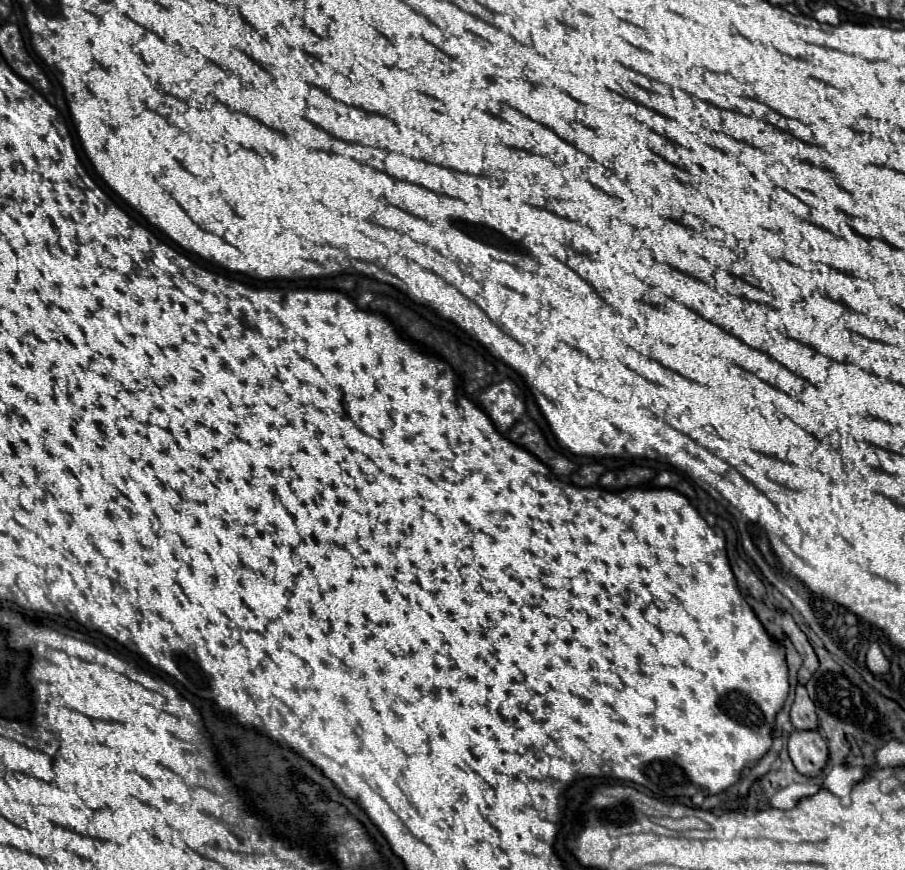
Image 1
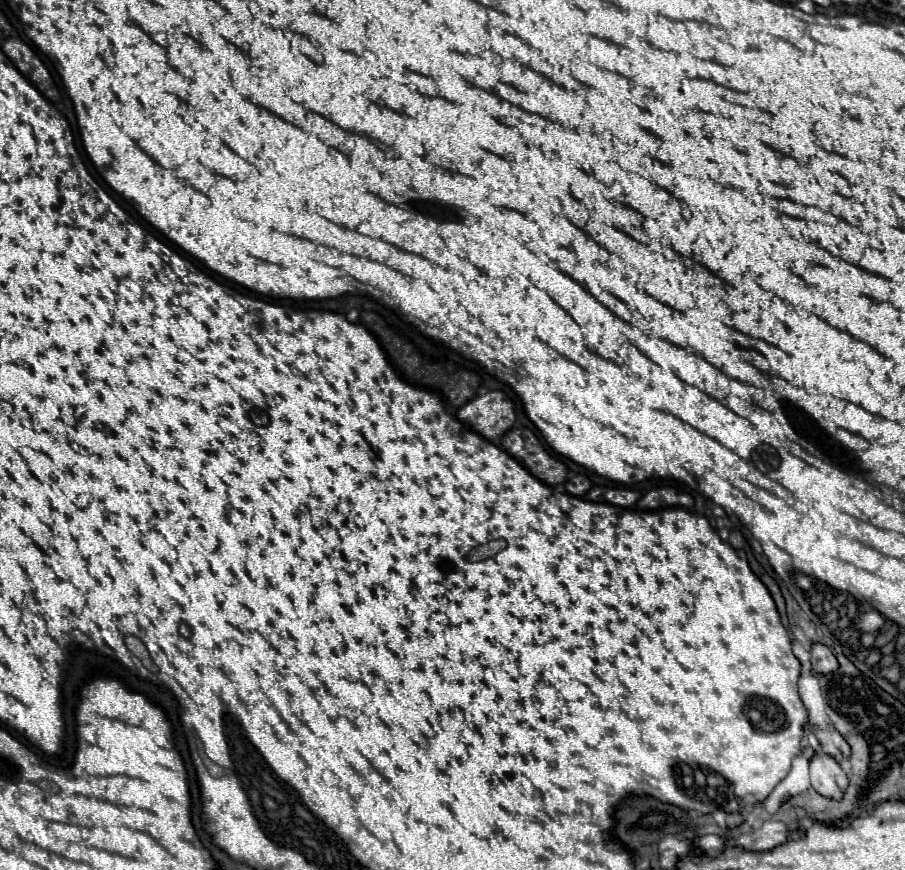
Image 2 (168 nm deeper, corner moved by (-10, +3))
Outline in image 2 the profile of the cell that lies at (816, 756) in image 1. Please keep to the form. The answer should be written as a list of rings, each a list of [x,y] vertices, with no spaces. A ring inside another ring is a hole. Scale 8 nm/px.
[[[818,752],[810,758],[810,778],[816,792],[834,800],[842,798],[844,788],[848,786],[846,772],[838,764],[838,760],[824,752]]]

